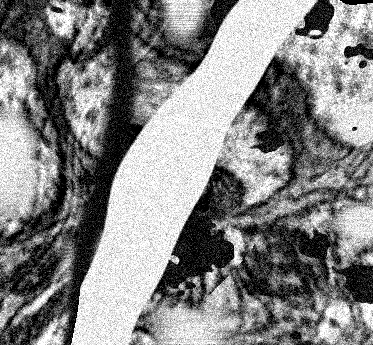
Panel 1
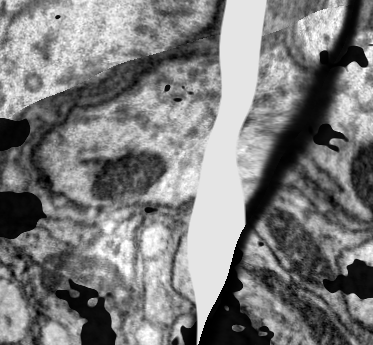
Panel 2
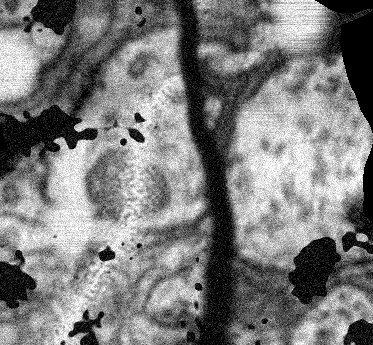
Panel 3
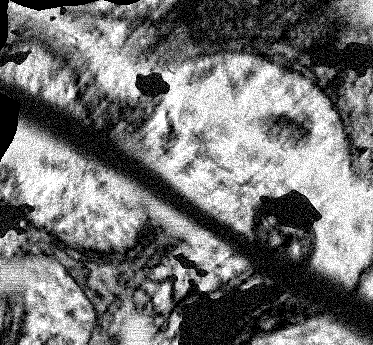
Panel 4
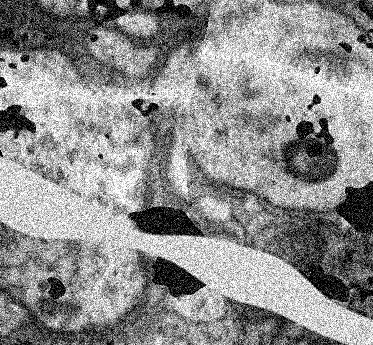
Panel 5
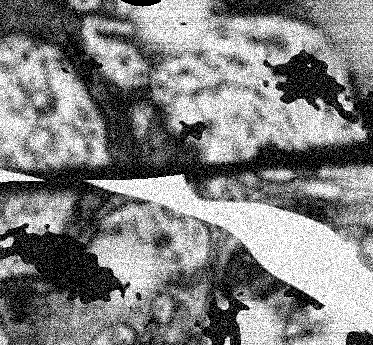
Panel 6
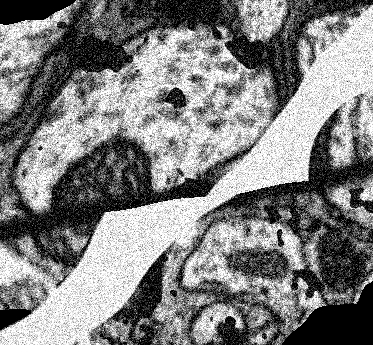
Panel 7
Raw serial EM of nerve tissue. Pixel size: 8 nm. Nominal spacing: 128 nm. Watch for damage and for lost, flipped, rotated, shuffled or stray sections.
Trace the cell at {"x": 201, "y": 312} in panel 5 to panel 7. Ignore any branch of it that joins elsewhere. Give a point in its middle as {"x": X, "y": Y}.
{"x": 249, "y": 259}

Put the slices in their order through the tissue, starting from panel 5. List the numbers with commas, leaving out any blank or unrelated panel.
5, 4, 6, 3, 7, 1, 2

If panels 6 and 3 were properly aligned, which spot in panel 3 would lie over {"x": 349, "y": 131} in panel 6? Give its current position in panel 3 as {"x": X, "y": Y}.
{"x": 83, "y": 83}

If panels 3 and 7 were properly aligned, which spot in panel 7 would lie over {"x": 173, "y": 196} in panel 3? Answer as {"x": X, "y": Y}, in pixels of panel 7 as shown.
{"x": 146, "y": 185}

